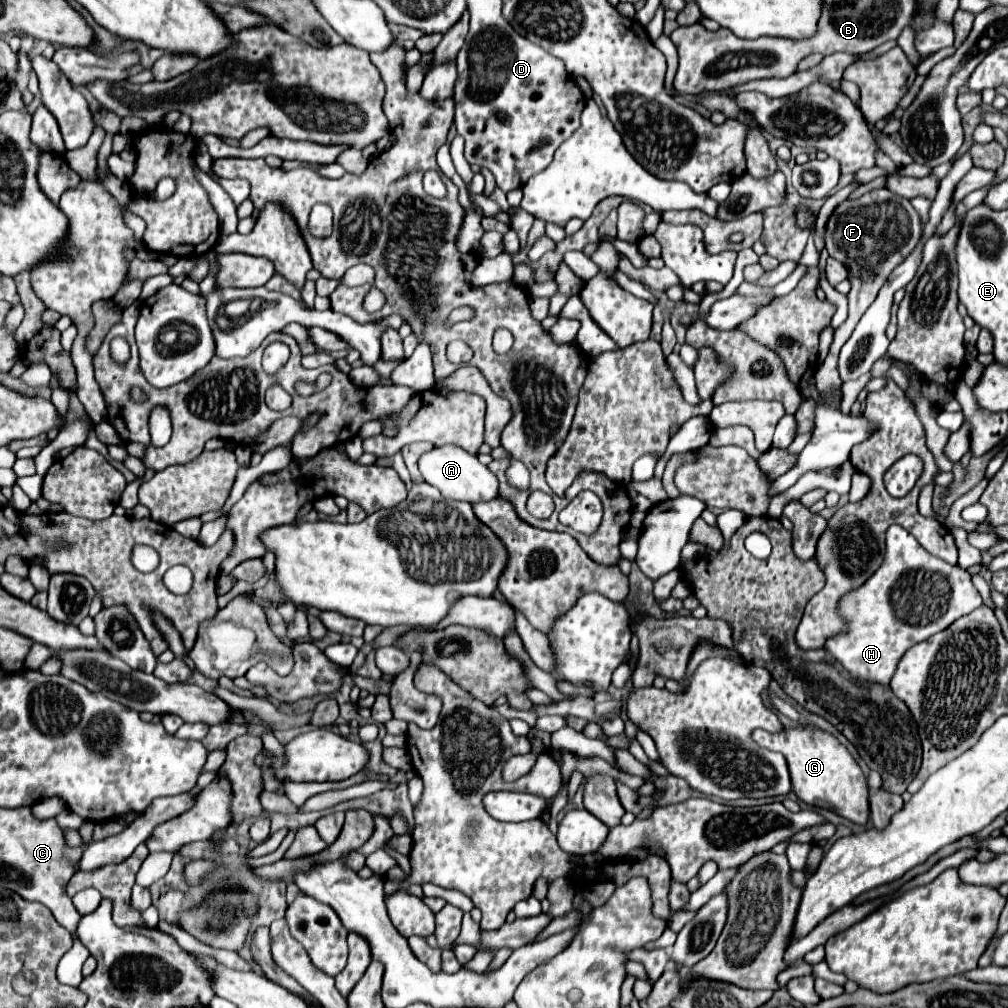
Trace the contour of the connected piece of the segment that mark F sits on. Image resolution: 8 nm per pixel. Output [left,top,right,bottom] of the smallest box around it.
[815,189,921,395]

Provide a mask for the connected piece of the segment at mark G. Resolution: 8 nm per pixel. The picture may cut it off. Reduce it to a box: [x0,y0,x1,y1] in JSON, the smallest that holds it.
[753,727,869,825]

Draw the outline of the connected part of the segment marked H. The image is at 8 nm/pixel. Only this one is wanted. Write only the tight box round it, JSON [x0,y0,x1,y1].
[825,525,983,685]

